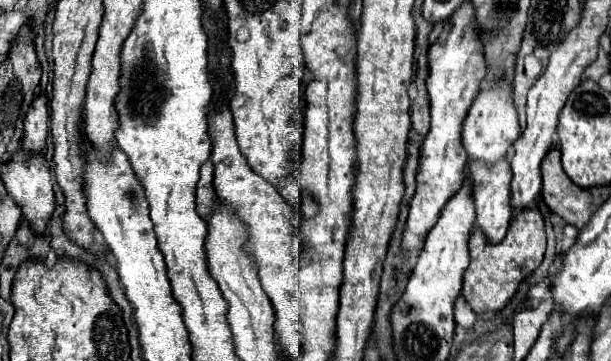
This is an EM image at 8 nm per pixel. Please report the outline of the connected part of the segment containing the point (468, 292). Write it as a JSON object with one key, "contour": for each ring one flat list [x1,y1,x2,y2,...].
{"contour":[[528,207,516,213,508,227,506,237,500,243,488,243,486,235,480,229,474,229,468,247,470,247,470,265,464,273,462,287,464,299,470,303,476,315,484,315,488,311,502,311,516,293,518,285,524,281,524,277,542,263,546,251,544,215,538,207]]}

